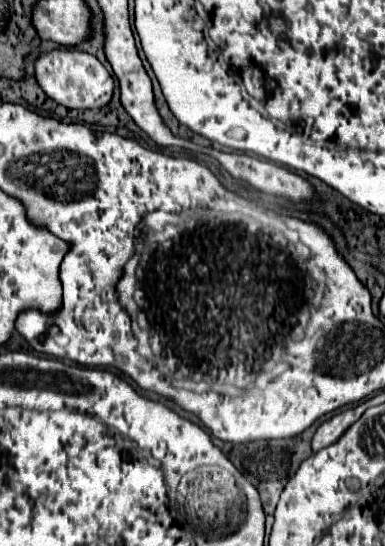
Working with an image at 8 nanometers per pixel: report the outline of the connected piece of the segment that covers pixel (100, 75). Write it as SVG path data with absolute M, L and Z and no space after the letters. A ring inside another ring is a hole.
M54 48L42 52L34 62L34 76L44 94L66 108L100 108L110 102L114 90L114 80L108 70L98 62L98 58L82 50Z

